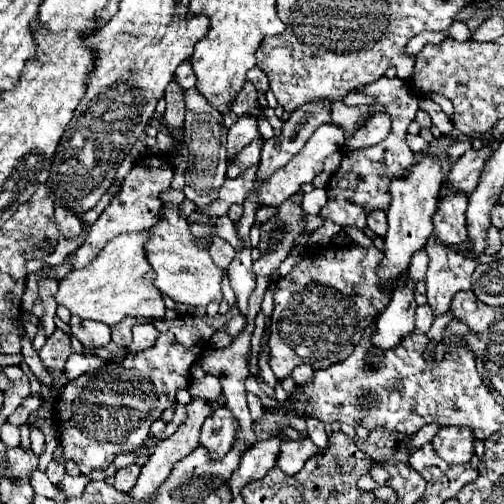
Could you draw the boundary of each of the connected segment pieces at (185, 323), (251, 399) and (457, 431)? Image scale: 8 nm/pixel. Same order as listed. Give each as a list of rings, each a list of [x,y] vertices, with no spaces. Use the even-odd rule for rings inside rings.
[[[234,306],[226,316],[158,318],[152,324],[160,330],[152,348],[136,356],[128,354],[118,362],[110,360],[104,368],[78,376],[54,402],[54,418],[60,424],[60,446],[64,452],[58,462],[52,460],[46,468],[52,484],[62,480],[66,460],[74,460],[82,474],[90,474],[94,470],[106,470],[114,456],[137,450],[150,435],[150,424],[166,408],[178,404],[176,392],[190,386],[190,368],[204,354],[210,338],[216,332],[226,332],[230,338],[236,338],[246,328],[246,318]]]
[[[250,392],[246,393],[246,399],[251,418],[254,422],[257,422],[262,418],[263,414],[262,402],[257,395]]]
[[[446,426],[432,440],[432,444],[440,458],[444,458],[450,464],[466,464],[476,454],[476,434],[470,426]]]

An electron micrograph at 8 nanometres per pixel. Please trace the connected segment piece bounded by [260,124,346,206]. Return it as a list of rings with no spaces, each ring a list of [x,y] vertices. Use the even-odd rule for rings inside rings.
[[[318,126],[316,132],[312,134],[305,146],[300,152],[282,168],[278,170],[278,174],[272,174],[272,178],[268,178],[264,184],[260,184],[260,204],[262,206],[278,206],[280,202],[284,202],[284,198],[290,198],[294,194],[300,192],[300,184],[304,182],[312,182],[312,178],[322,170],[322,160],[344,146],[344,132],[338,126]]]

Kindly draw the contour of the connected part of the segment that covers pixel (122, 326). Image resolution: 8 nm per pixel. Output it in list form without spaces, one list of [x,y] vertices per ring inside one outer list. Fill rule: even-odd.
[[[124,318],[124,322],[118,322],[116,326],[112,326],[112,342],[118,346],[130,346],[132,342],[132,326],[136,324],[136,318]]]

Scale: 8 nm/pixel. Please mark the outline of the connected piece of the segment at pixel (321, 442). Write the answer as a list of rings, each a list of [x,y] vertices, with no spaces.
[[[306,418],[306,424],[308,424],[308,438],[320,448],[324,450],[324,446],[328,444],[328,436],[326,436],[326,430],[324,430],[324,422],[318,420],[318,418]]]

